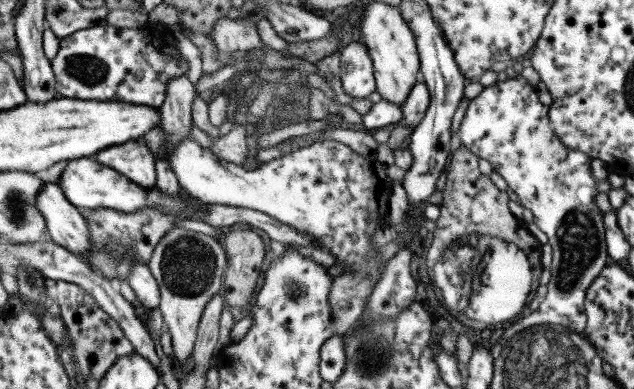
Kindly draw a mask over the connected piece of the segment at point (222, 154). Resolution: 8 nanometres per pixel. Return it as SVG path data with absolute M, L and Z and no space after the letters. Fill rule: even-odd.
M234 125L233 128L225 135L219 136L211 147L208 147L214 156L220 160L235 165L244 165L248 159L248 131L246 125Z

